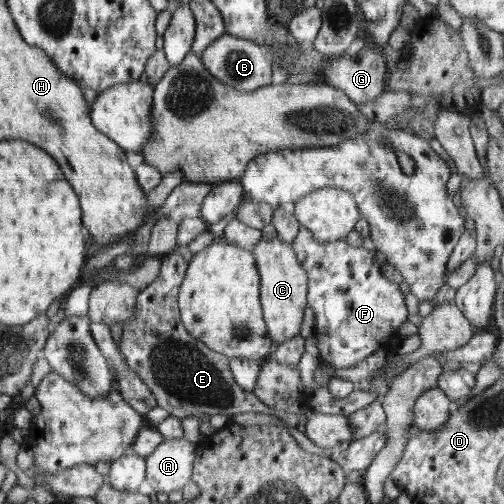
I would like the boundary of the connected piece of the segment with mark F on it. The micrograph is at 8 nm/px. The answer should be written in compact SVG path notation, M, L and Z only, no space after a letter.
M302 226L299 227L299 233L296 235L296 239L294 239L293 244L291 244L291 248L294 250L296 254L297 260L302 265L302 268L306 271L307 274L307 303L310 308L314 311L315 323L314 323L314 332L313 334L317 338L317 347L319 350L320 361L322 363L326 363L332 365L333 367L340 368L350 368L358 364L358 362L364 361L368 356L375 355L378 350L383 351L383 355L388 357L397 353L397 343L401 340L403 336L399 336L398 330L400 330L400 326L408 320L408 308L406 307L406 302L404 301L404 294L400 289L400 285L394 282L390 282L388 278L382 273L380 270L381 264L377 262L377 258L375 257L375 251L368 251L366 248L352 248L346 242L346 240L340 239L340 244L336 243L336 252L332 254L332 256L338 256L338 260L322 260L322 258L326 258L328 254L326 254L326 243L322 243L314 239L314 236L308 228L304 228Z

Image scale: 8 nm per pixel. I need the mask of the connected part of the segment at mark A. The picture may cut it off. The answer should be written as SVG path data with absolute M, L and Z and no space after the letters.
M164 439L145 458L145 480L154 492L182 489L190 482L197 445L184 439Z

